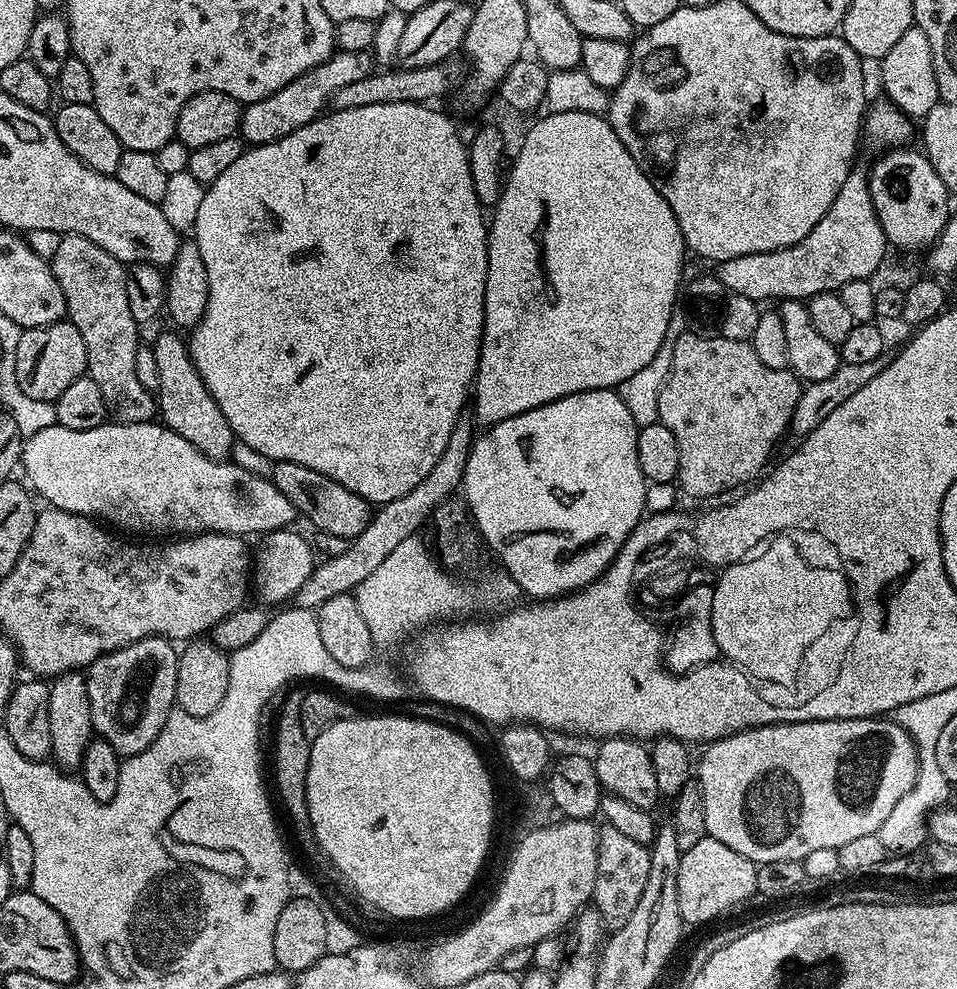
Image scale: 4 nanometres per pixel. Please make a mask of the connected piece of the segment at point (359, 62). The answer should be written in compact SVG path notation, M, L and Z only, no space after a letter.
M337 50L326 62L306 70L306 74L282 86L282 90L270 94L270 98L262 98L258 102L247 105L240 118L239 135L252 146L280 140L286 134L290 134L296 128L306 126L311 120L321 115L329 107L332 96L338 94L338 90L342 90L342 86L350 86L353 82L359 82L360 79L369 76L373 70L374 57L371 51L342 52Z

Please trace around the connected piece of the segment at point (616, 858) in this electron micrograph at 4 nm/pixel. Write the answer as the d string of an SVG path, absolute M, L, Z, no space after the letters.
M604 824L599 829L598 838L598 870L594 878L594 890L591 903L595 911L600 913L605 929L615 930L630 922L630 914L634 914L634 906L638 906L638 898L642 898L642 890L646 890L646 878L650 878L649 845L639 844L622 834L614 826Z

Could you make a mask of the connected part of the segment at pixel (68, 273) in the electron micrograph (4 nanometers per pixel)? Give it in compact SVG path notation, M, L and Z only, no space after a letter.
M61 235L58 250L51 261L54 278L62 286L68 307L67 319L82 334L88 355L87 375L98 382L102 398L106 398L108 415L121 424L147 424L157 415L158 400L138 379L134 354L142 340L136 331L138 325L130 314L130 298L126 298L125 265L115 260L102 246L94 246L85 236Z

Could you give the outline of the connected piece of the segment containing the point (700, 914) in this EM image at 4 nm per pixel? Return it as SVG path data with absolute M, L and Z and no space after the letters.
M713 836L690 846L680 857L678 866L678 910L685 925L708 924L723 912L739 906L743 900L756 896L757 865L747 860L738 850L730 850Z

